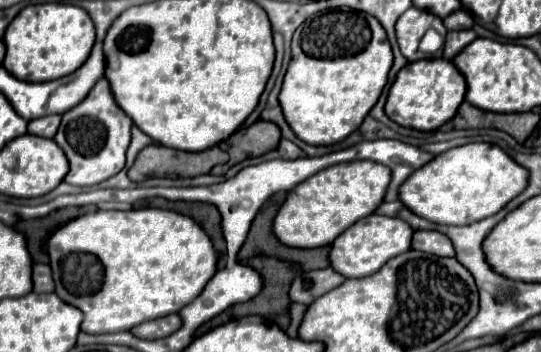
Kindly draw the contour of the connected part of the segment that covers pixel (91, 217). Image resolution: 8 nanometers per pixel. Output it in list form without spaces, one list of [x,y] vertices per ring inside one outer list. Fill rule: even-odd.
[[[150,207],[136,209],[140,213],[132,213],[132,211],[134,209],[130,209],[130,211],[96,211],[96,213],[82,215],[82,217],[74,219],[74,221],[70,221],[68,225],[64,225],[62,229],[58,229],[48,239],[48,255],[50,255],[50,267],[52,267],[52,273],[54,273],[54,281],[56,281],[56,295],[62,301],[78,307],[84,313],[82,331],[86,331],[86,333],[130,331],[130,329],[134,329],[136,325],[140,325],[144,321],[152,321],[152,319],[158,319],[158,317],[166,317],[170,313],[178,313],[184,305],[192,303],[202,293],[202,289],[206,287],[206,283],[216,273],[216,251],[214,251],[212,239],[208,237],[208,233],[192,217],[176,213],[176,211],[168,211],[168,209],[150,209]]]

